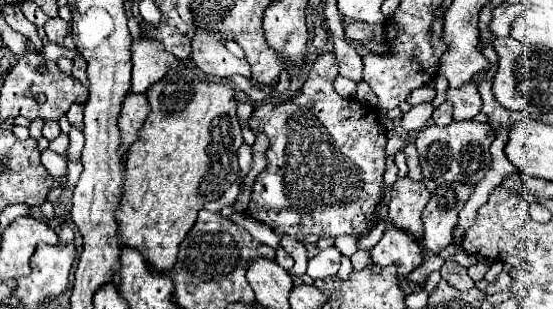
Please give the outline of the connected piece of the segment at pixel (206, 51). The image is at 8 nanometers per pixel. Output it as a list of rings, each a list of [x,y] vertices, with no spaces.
[[[203,27],[197,29],[195,39],[193,39],[191,59],[205,75],[219,77],[219,79],[243,75],[249,81],[253,81],[253,75],[249,71],[249,63],[231,55],[223,45],[221,35],[217,35],[215,31],[205,31]]]

